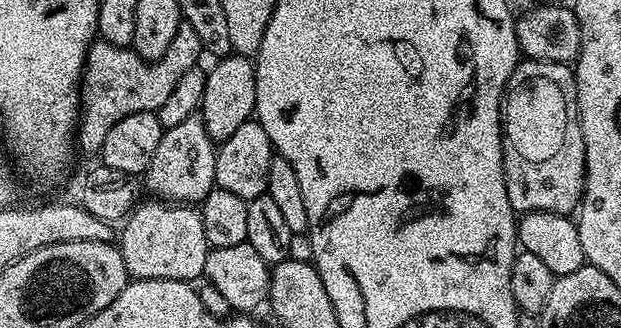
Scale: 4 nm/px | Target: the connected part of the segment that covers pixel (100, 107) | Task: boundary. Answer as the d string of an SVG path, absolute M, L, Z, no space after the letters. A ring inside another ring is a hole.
M185 23L180 31L176 31L172 43L168 43L168 51L164 51L159 61L145 61L133 48L95 40L86 52L86 68L82 74L82 108L76 130L77 144L97 154L104 143L104 135L108 135L108 131L112 131L122 117L136 115L140 111L153 113L158 110L168 100L168 95L172 95L181 77L199 64L198 56L203 56L203 53L200 35L196 35L194 28Z

